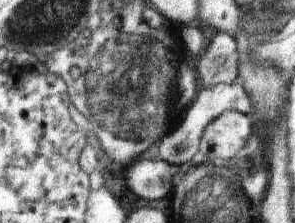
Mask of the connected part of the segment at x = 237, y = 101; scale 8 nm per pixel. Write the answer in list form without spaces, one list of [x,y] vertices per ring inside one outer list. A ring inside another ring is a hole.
[[[235,81],[230,84],[217,84],[199,90],[193,101],[187,106],[186,111],[181,113],[183,119],[178,120],[177,127],[169,135],[165,135],[165,139],[162,138],[156,145],[157,156],[165,161],[165,163],[169,163],[169,165],[179,166],[189,163],[199,149],[199,143],[201,143],[200,137],[203,131],[205,131],[205,127],[215,117],[227,110],[235,110],[243,115],[253,117],[255,107],[253,107],[253,101],[247,95],[244,86]]]

